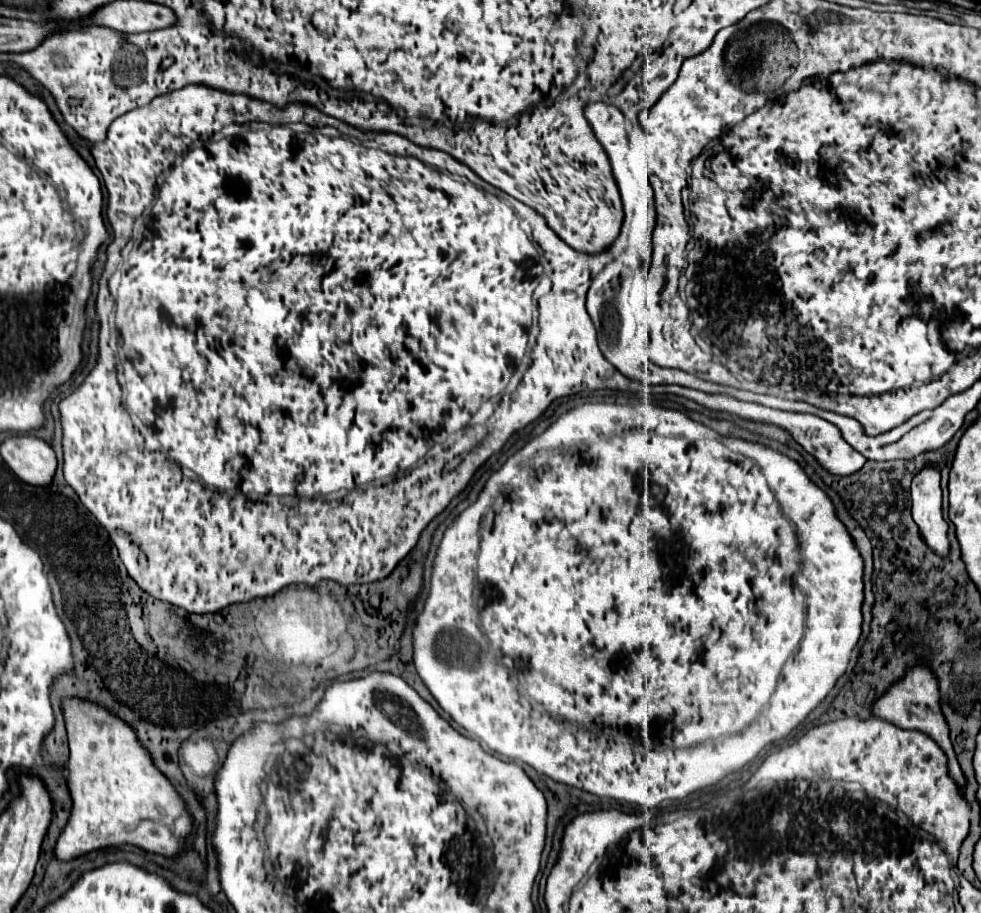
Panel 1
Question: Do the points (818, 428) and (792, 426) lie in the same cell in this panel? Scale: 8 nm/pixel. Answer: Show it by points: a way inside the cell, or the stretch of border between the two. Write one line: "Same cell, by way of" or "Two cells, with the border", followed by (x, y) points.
Same cell, by way of (806, 422)

